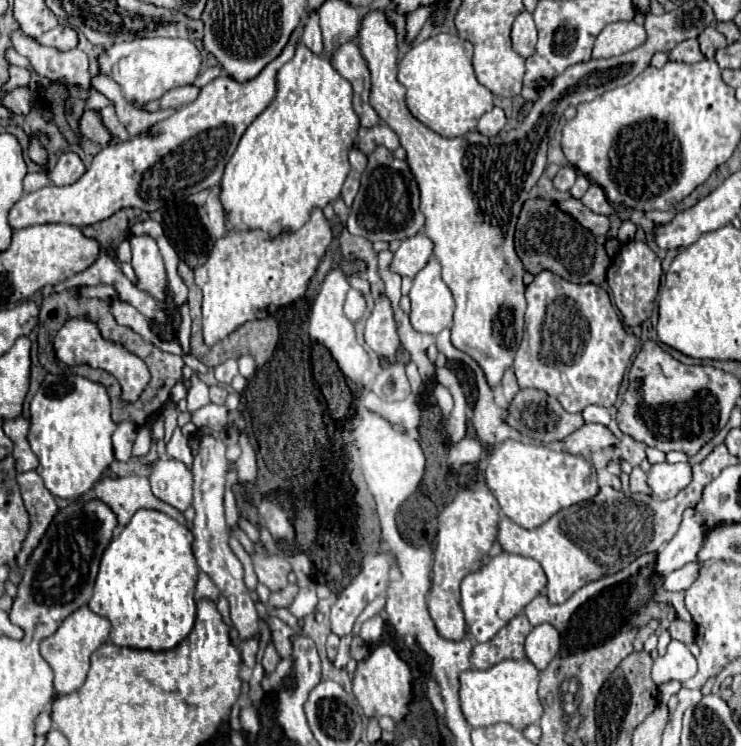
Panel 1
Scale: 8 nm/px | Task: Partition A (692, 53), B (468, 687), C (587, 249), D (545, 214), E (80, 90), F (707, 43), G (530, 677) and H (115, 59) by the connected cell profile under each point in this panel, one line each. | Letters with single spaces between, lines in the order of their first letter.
A
B G
C D
E
F
H

